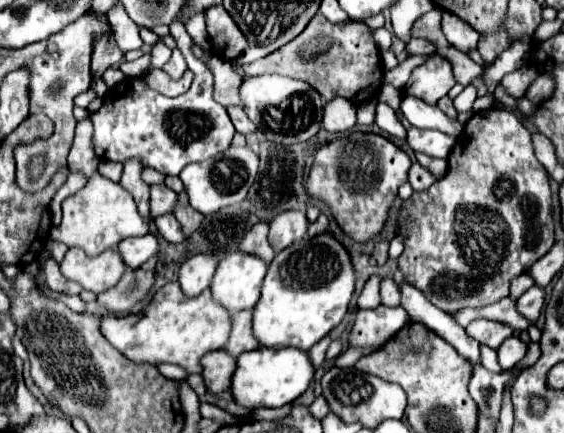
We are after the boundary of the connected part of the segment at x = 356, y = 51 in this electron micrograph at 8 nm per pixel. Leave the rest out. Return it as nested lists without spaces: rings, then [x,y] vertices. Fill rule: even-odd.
[[[315,14],[307,24],[305,32],[297,36],[297,40],[291,40],[289,44],[285,44],[285,48],[279,48],[277,52],[271,52],[261,60],[245,64],[243,74],[245,76],[281,74],[305,80],[309,86],[321,92],[321,98],[325,102],[333,100],[335,96],[343,96],[353,104],[361,104],[379,92],[383,68],[381,68],[379,48],[367,24],[353,20],[331,24],[323,14]]]

